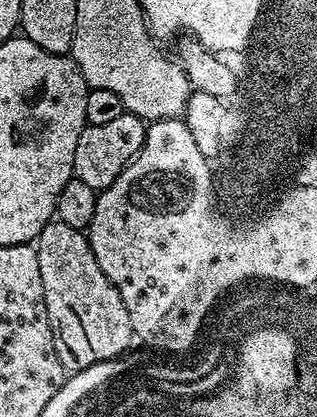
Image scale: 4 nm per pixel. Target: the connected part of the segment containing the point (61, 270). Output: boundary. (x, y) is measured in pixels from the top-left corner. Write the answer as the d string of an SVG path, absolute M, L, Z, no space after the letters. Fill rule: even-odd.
M47 223L34 241L37 269L40 274L40 294L52 295L56 303L42 303L42 315L50 328L50 346L54 358L68 373L86 369L98 362L115 360L128 350L130 321L119 294L108 291L104 274L96 264L88 236L84 231L70 229L65 223ZM56 307L64 307L64 323L76 319L76 327L60 327L56 319ZM76 335L76 339L68 339Z

